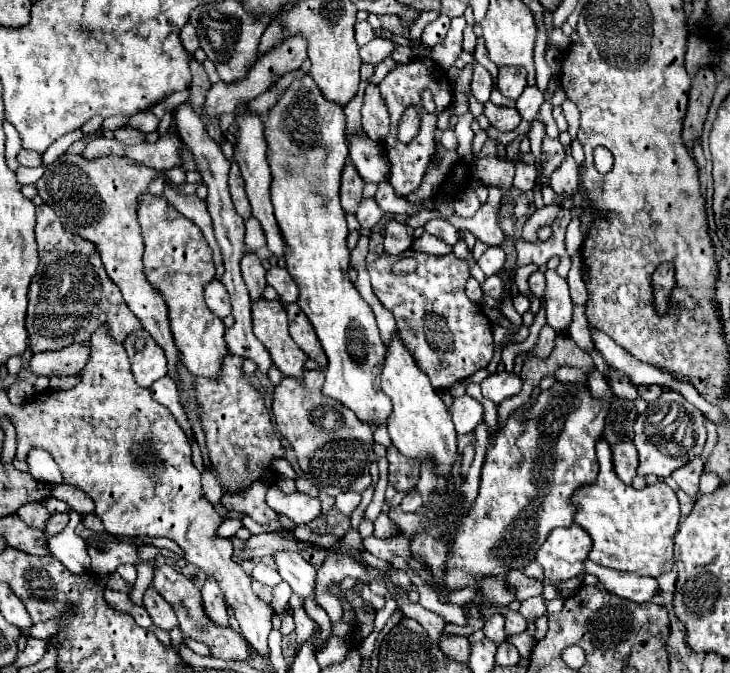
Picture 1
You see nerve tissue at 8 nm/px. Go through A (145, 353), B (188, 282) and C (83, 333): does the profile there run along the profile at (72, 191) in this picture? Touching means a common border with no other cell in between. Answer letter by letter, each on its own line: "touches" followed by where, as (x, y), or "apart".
A: touches (159, 346)
B: touches (149, 281)
C: touches (100, 259)

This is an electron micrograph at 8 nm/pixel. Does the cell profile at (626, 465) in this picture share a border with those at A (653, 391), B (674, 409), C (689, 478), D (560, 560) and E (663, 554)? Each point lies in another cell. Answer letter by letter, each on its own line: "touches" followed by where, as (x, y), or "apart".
A: apart
B: touches (638, 457)
C: apart
D: apart
E: touches (615, 469)

